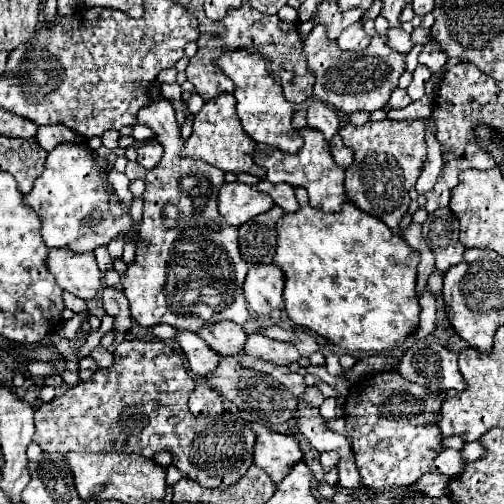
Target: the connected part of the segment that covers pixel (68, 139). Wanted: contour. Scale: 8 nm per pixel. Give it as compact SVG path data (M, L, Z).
M57 123L57 125L45 125L45 127L37 129L37 143L45 151L53 151L59 143L75 143L75 141L77 141L75 133L69 127L61 125L61 123Z

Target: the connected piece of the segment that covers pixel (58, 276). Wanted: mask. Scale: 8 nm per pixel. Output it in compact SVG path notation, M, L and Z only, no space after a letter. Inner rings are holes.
M65 247L49 249L47 269L61 289L81 299L93 299L101 289L101 271L91 251L73 253Z

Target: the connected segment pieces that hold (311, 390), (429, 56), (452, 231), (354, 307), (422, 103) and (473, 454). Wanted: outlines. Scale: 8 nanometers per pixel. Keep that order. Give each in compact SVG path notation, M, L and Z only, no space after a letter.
M307 387L307 391L305 391L305 395L301 397L301 401L305 401L305 403L309 403L311 407L319 409L319 407L321 407L321 391L319 391L319 387Z
M429 41L427 45L423 45L423 51L419 55L419 63L429 67L431 73L437 73L447 63L447 55L433 41Z
M447 207L429 215L429 219L423 223L423 237L437 257L437 271L441 275L445 275L449 267L463 261L465 247L459 243L459 225Z
M295 187L295 195L299 211L285 213L277 221L277 249L273 255L273 265L285 275L283 301L289 319L349 351L391 351L399 347L419 325L421 307L415 293L417 251L381 219L377 221L377 217L363 213L351 201L339 213L323 213L309 205L305 189Z
M423 97L423 99L419 99L419 101L413 101L409 107L405 107L405 109L401 109L401 111L389 111L387 113L387 119L417 119L417 117L429 117L431 115L431 107L433 107L433 103L431 103L431 99L427 99L427 97Z
M475 441L475 443L465 443L459 453L461 453L461 457L463 457L465 461L475 461L477 457L481 457L483 449L481 449L481 445Z

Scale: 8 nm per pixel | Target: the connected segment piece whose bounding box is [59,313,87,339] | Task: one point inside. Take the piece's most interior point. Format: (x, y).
(69, 328)

